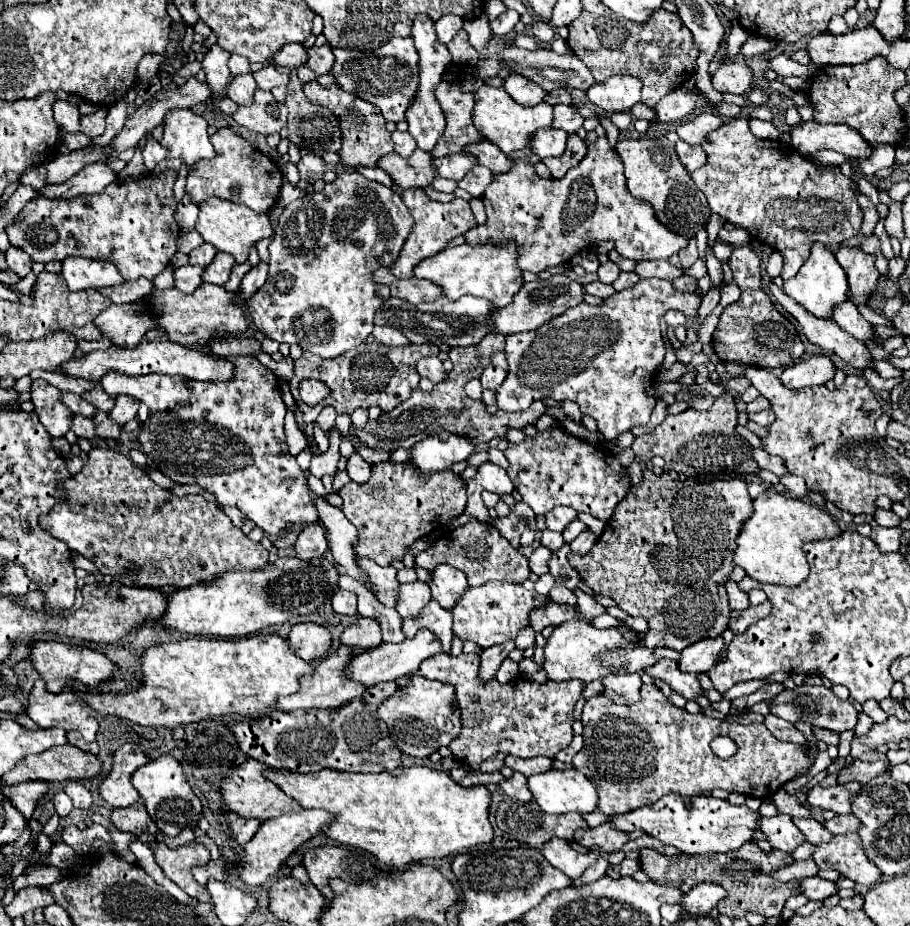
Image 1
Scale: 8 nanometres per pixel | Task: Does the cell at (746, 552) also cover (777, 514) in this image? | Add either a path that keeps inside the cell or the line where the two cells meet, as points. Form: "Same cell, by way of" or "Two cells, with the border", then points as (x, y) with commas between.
Same cell, by way of (761, 534)

